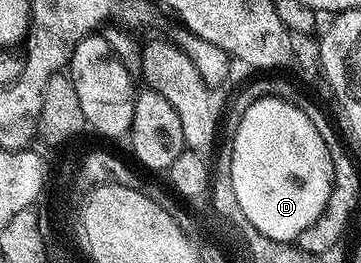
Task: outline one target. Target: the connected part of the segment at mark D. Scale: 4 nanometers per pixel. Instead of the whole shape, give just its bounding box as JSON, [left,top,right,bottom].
[231,98,332,242]

